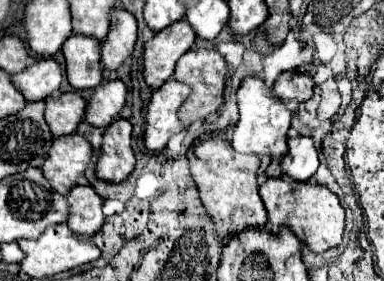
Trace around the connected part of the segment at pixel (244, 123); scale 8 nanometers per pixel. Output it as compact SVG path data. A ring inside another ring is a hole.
M247 76L237 90L237 104L239 104L239 122L231 138L231 146L243 154L271 154L281 156L287 152L287 130L291 126L291 112L287 110L285 102L275 98L273 90L263 82L259 76Z

